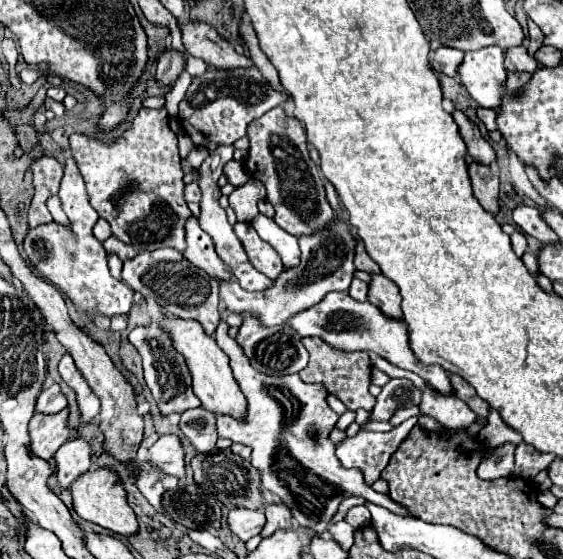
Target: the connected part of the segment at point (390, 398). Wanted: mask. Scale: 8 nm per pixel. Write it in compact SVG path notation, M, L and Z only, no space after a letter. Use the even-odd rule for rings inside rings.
M393 379L381 389L369 421L389 421L397 409L417 405L419 401L421 393L409 379Z

